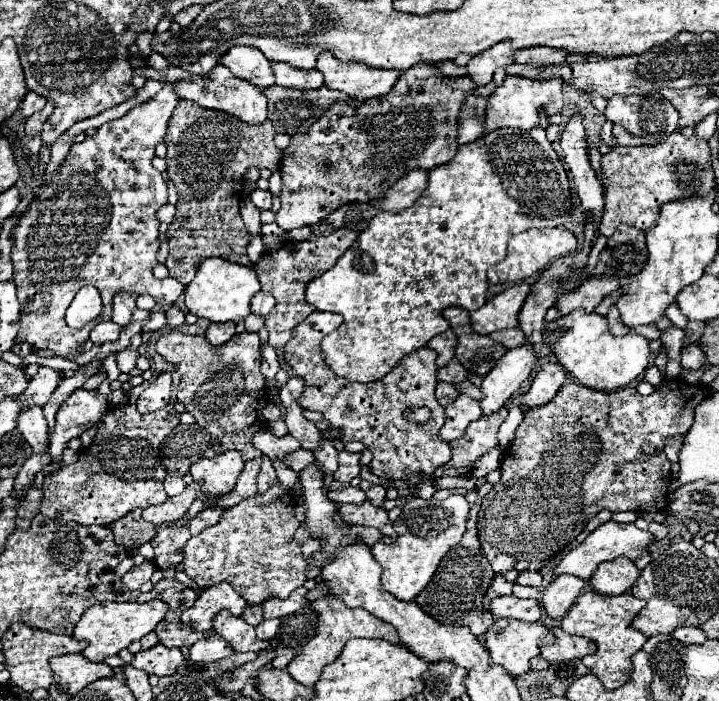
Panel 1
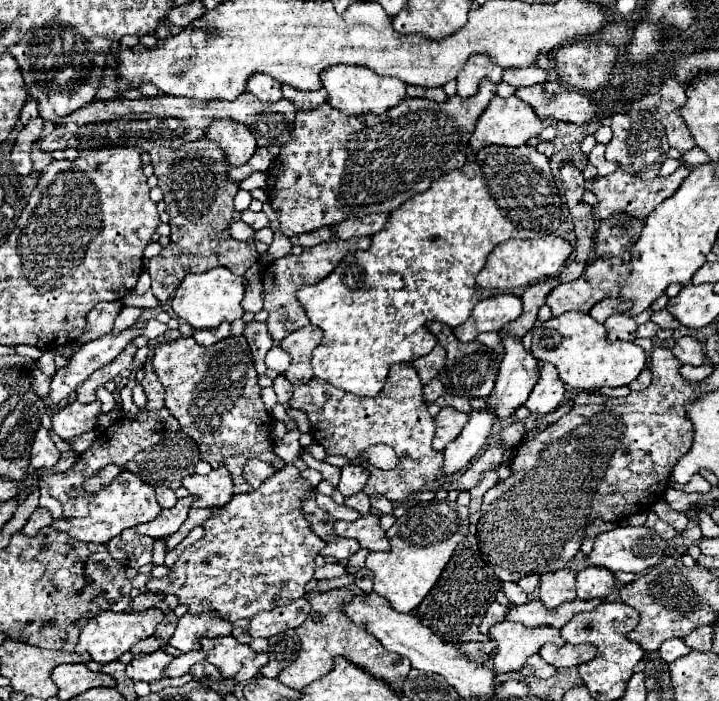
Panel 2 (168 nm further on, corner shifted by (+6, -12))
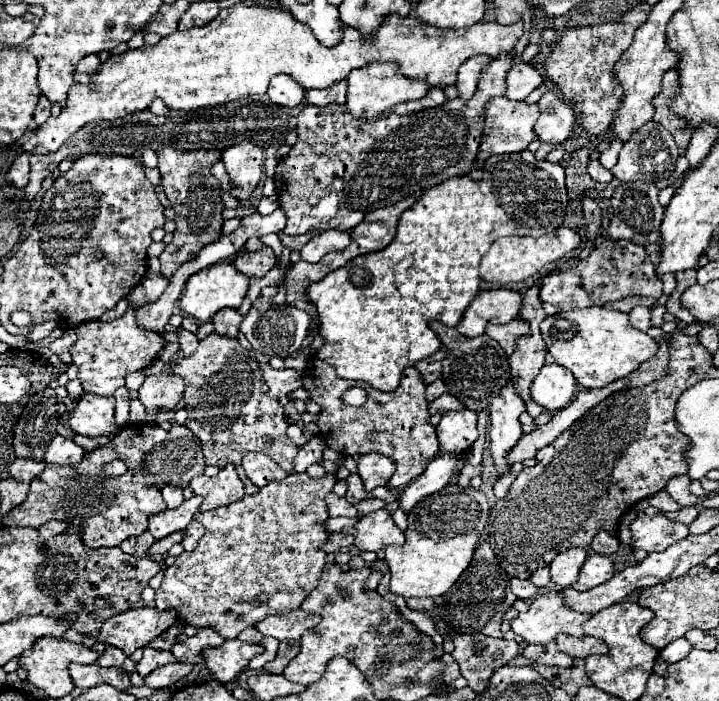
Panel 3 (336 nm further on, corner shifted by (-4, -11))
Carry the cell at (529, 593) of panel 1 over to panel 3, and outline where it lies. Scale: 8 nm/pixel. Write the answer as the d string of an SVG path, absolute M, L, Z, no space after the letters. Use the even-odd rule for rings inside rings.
M511 579L511 589L513 593L519 597L519 599L533 599L535 593L537 593L537 587L527 579L527 581L521 581L521 579Z

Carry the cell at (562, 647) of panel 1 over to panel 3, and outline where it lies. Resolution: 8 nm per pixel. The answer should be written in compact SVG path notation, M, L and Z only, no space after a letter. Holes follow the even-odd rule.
M557 635L557 647L561 653L567 653L569 657L573 659L585 659L589 655L607 655L607 643L601 641L601 639L595 639L595 637L581 637L581 639L575 639L571 635Z

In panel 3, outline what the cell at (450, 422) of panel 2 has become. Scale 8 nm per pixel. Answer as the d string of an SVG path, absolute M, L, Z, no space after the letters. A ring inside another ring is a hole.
M469 409L445 413L437 425L437 437L439 453L467 451L477 439L477 413Z

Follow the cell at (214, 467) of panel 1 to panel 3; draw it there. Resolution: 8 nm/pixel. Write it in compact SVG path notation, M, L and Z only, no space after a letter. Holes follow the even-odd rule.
M227 465L223 467L215 477L193 477L189 487L193 489L193 495L201 495L203 503L201 503L201 511L211 511L219 505L227 505L231 501L239 501L243 499L245 491L243 491L243 481L239 479L235 467Z

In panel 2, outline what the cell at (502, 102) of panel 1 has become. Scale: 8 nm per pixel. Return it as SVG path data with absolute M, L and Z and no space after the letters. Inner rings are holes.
M495 96L489 102L487 110L477 120L477 126L475 126L475 132L471 134L469 146L471 146L473 152L479 152L481 148L491 146L491 144L497 144L497 146L523 146L529 138L539 136L547 128L547 124L551 124L551 122L549 120L537 120L533 108L529 108L529 104L525 104L517 96L511 96L507 100Z

